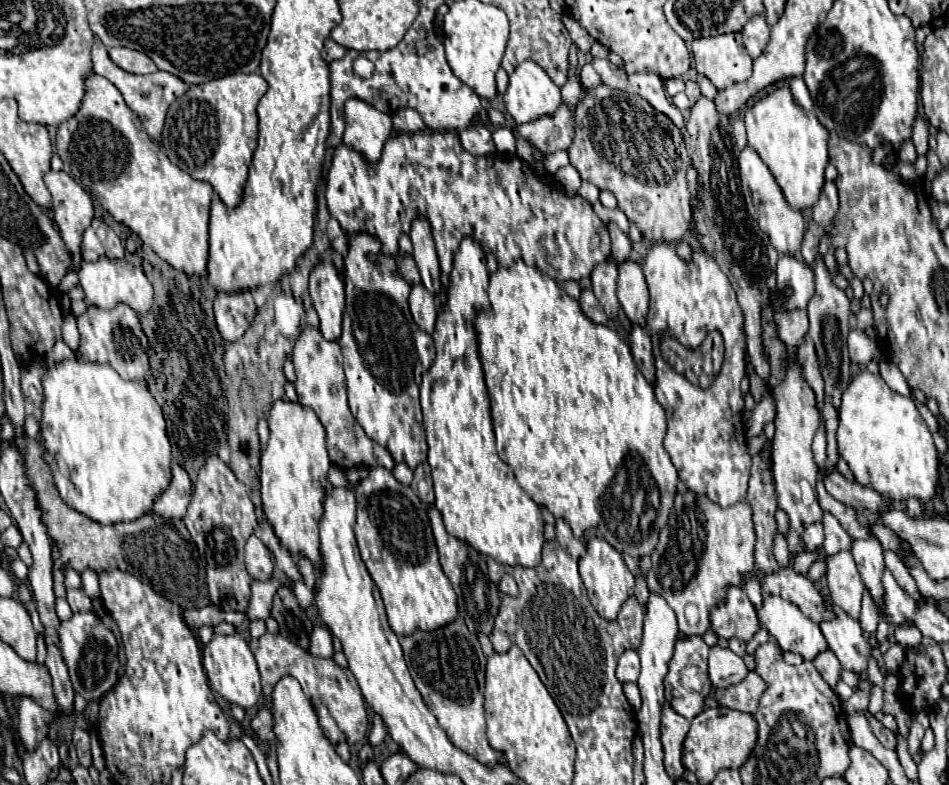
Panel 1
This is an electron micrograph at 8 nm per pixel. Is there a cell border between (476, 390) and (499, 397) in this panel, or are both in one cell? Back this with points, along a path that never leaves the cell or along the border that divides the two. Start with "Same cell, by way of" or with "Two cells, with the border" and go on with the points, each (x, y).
Two cells, with the border (480, 358), (489, 394), (497, 453), (512, 469), (514, 476)

